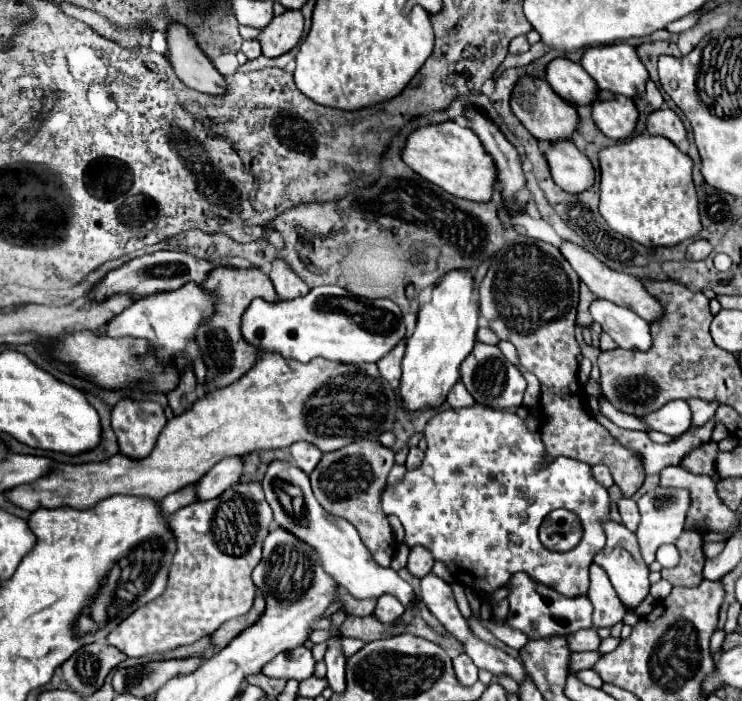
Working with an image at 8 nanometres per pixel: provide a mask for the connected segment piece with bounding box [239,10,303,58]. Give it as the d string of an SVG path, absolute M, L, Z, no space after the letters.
M285 10L275 16L265 30L239 28L243 40L257 40L261 44L263 56L275 58L289 52L303 36L303 16L299 10Z

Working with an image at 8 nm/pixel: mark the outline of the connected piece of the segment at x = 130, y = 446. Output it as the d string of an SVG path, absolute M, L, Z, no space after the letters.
M121 398L113 406L111 426L117 434L119 450L129 458L145 458L155 446L165 424L165 412L157 402Z

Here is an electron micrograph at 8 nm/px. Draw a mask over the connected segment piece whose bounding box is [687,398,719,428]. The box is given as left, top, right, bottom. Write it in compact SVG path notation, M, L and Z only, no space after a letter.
M687 400L689 406L691 406L691 412L693 412L693 424L691 428L699 428L703 424L707 424L711 420L711 416L715 416L715 410L719 404L715 402L703 402L703 400Z

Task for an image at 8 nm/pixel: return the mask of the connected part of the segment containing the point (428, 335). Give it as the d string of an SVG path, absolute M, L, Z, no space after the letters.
M455 270L433 288L431 302L419 310L419 322L403 358L401 396L407 410L443 404L449 388L459 380L459 366L475 346L479 328L479 304L475 302L475 278L471 270Z

